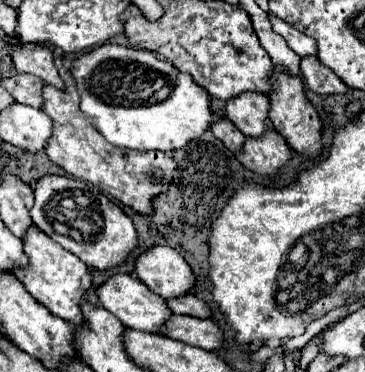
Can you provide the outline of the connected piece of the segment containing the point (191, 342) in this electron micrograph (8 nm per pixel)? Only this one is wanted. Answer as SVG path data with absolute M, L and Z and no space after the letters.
M174 314L166 322L166 328L162 332L168 338L180 340L188 346L200 346L202 350L208 350L208 352L222 350L224 346L224 332L216 326L214 320L200 320L192 316Z

